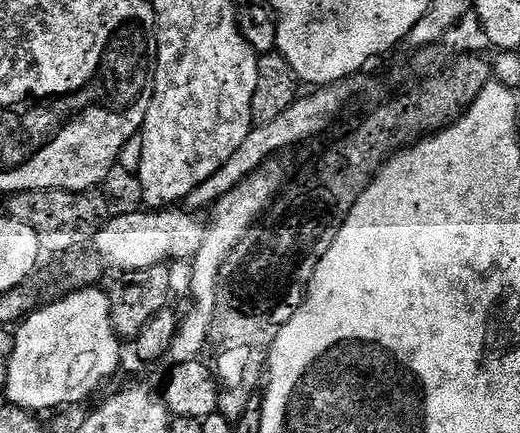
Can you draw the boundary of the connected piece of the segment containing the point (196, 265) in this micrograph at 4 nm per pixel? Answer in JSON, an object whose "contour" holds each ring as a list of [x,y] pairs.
{"contour":[[[279,161],[262,163],[253,174],[245,177],[245,181],[241,181],[239,185],[229,189],[229,193],[222,195],[210,208],[211,223],[209,219],[203,232],[203,244],[195,258],[189,263],[189,267],[191,267],[191,299],[195,304],[192,305],[187,319],[185,315],[180,322],[179,331],[171,340],[169,359],[172,364],[187,363],[200,354],[199,350],[204,350],[207,334],[211,331],[211,322],[215,316],[219,270],[223,268],[225,261],[231,258],[231,250],[239,244],[241,237],[245,237],[249,228],[255,226],[262,219],[264,211],[280,198],[285,184],[288,182],[286,179],[287,171],[279,164]]]}

